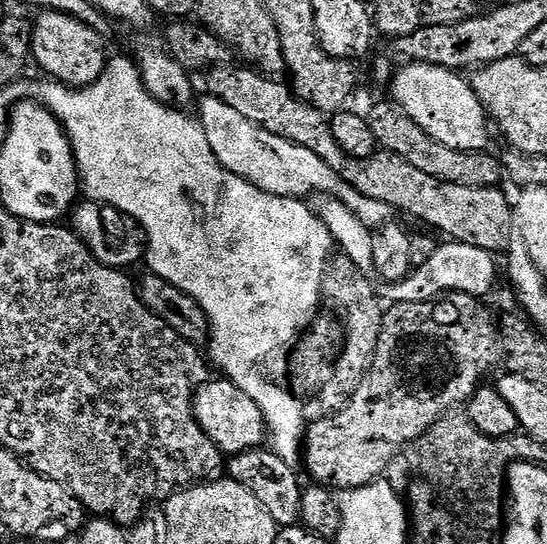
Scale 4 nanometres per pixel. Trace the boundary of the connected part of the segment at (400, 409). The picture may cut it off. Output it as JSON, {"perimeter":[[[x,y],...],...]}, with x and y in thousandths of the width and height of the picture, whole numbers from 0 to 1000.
{"perimeter":[[[824,537],[810,544],[801,544],[797,551],[781,555],[737,555],[735,559],[713,557],[702,568],[697,583],[697,612],[689,642],[682,653],[682,664],[675,669],[671,688],[656,702],[656,710],[644,715],[634,741],[623,756],[614,761],[596,763],[596,772],[580,772],[563,781],[554,811],[554,855],[574,875],[578,888],[587,893],[600,893],[609,901],[636,901],[640,897],[662,897],[680,890],[686,882],[695,882],[706,873],[704,866],[711,860],[711,851],[726,836],[739,833],[744,820],[753,818],[757,809],[764,809],[795,774],[804,772],[808,765],[826,759],[834,743],[848,744],[859,732],[870,724],[874,713],[881,711],[887,689],[899,680],[907,669],[912,669],[912,656],[920,647],[920,618],[912,608],[910,583],[901,583],[901,574],[894,566],[885,566],[881,553],[861,540],[845,537]]]}

